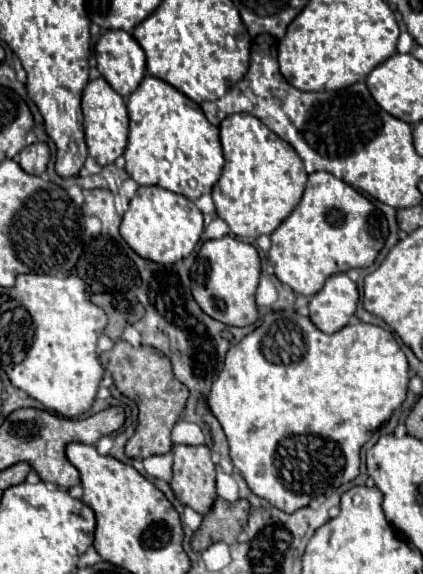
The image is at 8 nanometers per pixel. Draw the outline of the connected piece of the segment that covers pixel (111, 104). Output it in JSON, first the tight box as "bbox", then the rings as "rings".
{"bbox":[82,77,128,165],"rings":[[[98,77],[90,81],[84,89],[82,111],[84,111],[84,131],[90,157],[94,157],[98,165],[114,163],[124,153],[128,141],[128,111],[122,95],[118,95],[104,77]]]}

